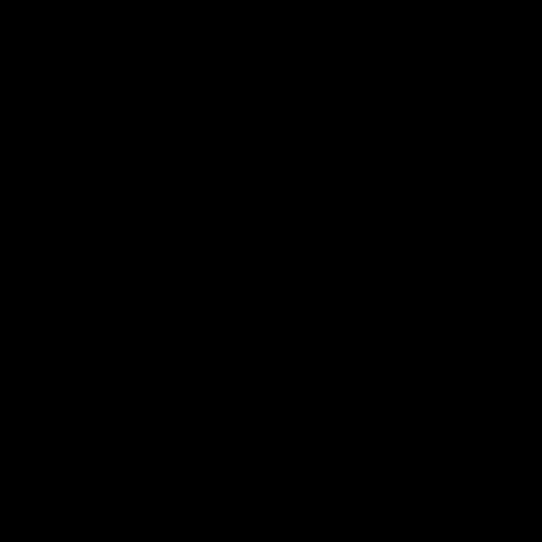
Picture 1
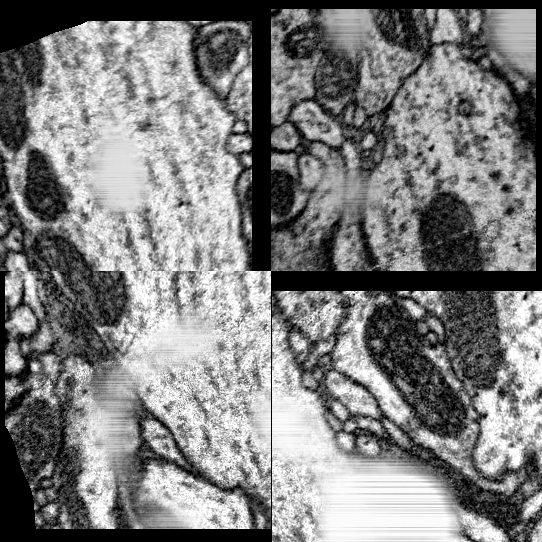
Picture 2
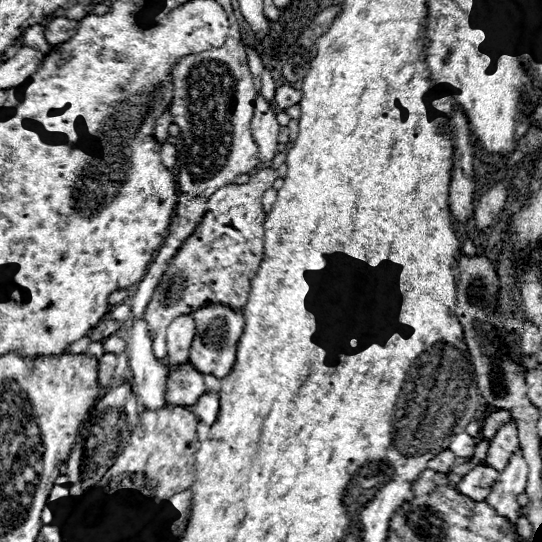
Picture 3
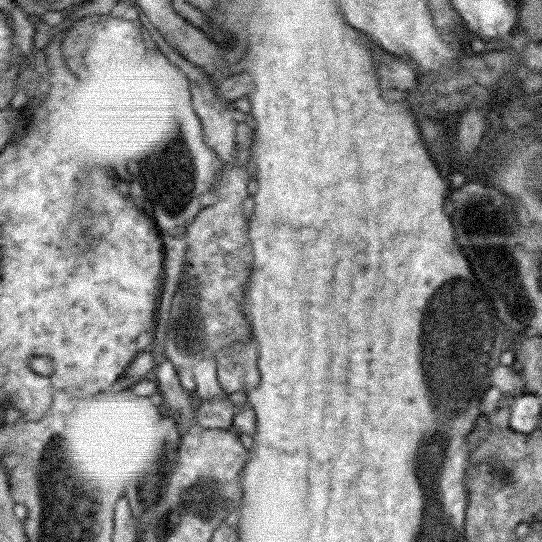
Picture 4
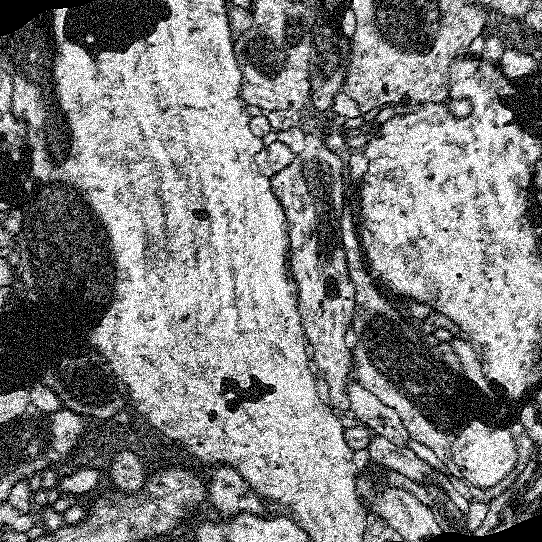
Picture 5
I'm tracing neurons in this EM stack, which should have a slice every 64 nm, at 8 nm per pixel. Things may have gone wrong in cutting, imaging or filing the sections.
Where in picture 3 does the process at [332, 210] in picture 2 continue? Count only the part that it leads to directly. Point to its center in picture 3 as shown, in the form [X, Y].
[214, 265]

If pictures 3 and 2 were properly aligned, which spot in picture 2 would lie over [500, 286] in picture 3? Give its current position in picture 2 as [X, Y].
[94, 397]

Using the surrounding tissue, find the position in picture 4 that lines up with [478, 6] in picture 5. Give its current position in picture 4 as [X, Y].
[0, 450]

